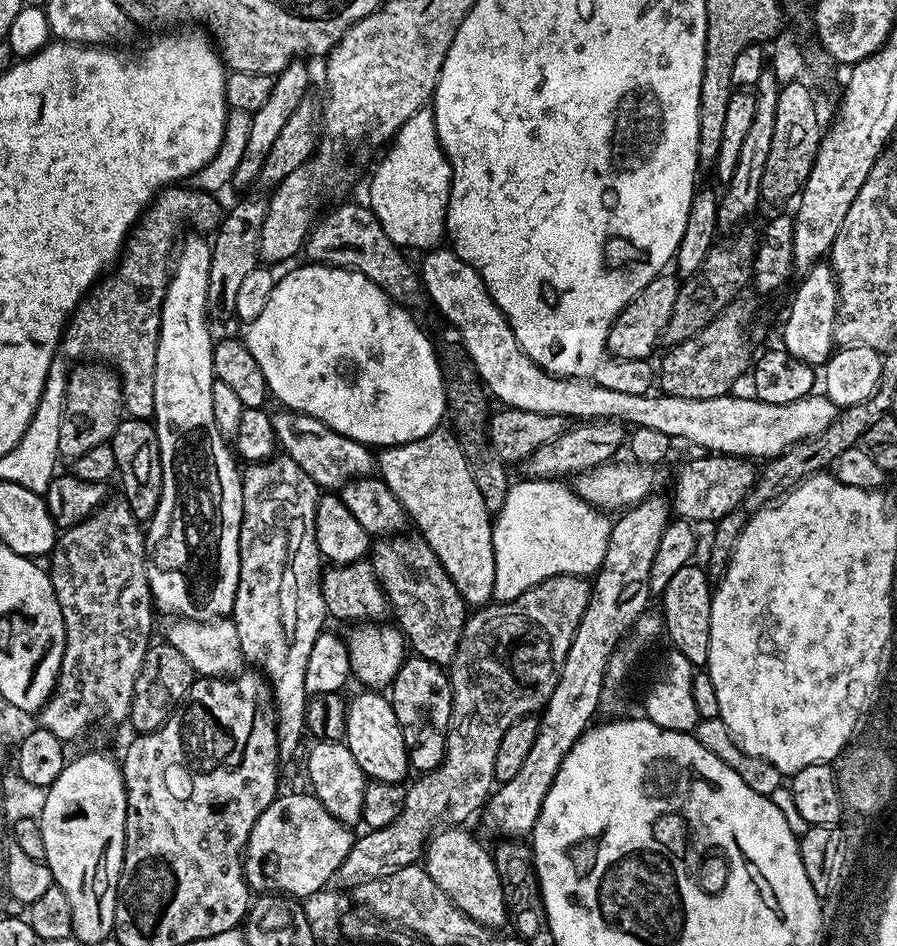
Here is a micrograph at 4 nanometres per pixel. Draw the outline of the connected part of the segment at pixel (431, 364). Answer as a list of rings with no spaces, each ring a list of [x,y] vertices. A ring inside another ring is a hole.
[[[304,262],[301,268],[288,272],[277,279],[274,290],[270,294],[270,302],[258,318],[247,321],[248,328],[242,333],[244,345],[254,354],[258,366],[262,366],[262,374],[266,374],[268,390],[273,401],[283,406],[290,412],[301,412],[310,418],[318,418],[330,430],[342,434],[359,444],[367,444],[373,449],[392,448],[395,444],[414,442],[426,434],[437,431],[441,427],[440,419],[446,416],[446,380],[440,377],[440,364],[436,361],[436,352],[428,341],[428,336],[412,321],[412,316],[407,307],[401,306],[391,300],[381,288],[370,278],[352,268],[334,268],[331,264],[313,264]]]

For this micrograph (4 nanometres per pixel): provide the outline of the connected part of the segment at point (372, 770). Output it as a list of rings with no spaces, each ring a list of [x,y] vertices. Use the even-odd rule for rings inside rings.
[[[360,690],[353,700],[347,701],[347,705],[343,743],[347,744],[350,754],[354,754],[365,777],[369,781],[401,783],[405,779],[403,776],[410,772],[410,765],[402,726],[398,726],[398,718],[394,718],[391,699],[376,690]]]

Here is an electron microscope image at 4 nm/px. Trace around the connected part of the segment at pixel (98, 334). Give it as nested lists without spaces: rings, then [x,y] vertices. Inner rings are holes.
[[[188,186],[160,189],[129,232],[114,267],[93,284],[92,291],[80,301],[64,327],[59,351],[69,361],[76,360],[72,362],[103,362],[111,366],[120,378],[123,411],[131,419],[148,420],[154,410],[160,311],[166,298],[180,227],[184,220],[192,219],[200,228],[219,228],[222,207],[216,199],[213,193],[195,191]]]

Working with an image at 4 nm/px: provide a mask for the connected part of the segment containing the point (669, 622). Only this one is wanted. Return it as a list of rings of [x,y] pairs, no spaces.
[[[693,562],[682,566],[682,570],[677,570],[674,578],[670,578],[662,594],[662,615],[667,639],[672,639],[675,651],[685,656],[689,664],[704,666],[707,665],[710,654],[710,606],[714,584],[707,571],[701,565],[699,568],[698,564]]]

